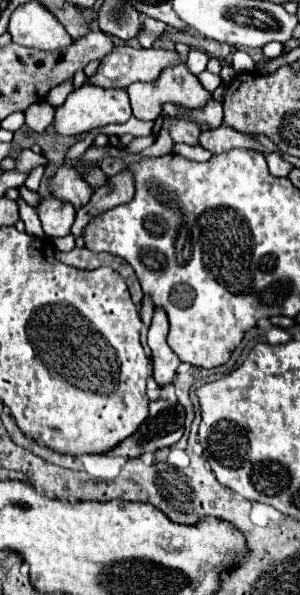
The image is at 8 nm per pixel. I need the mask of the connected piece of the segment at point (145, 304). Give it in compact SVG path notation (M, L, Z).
M146 299L146 301L142 301L142 305L140 305L140 319L142 319L142 323L144 323L144 327L142 327L142 339L144 339L146 329L150 327L150 319L152 319L152 315L154 315L152 303L150 303L148 299Z

